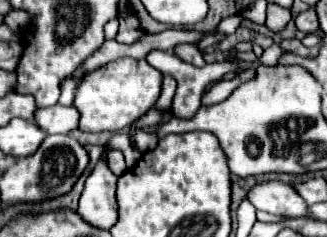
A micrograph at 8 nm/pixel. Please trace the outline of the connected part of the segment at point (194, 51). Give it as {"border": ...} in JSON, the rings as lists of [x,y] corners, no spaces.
{"border":[[[191,44],[175,46],[175,54],[177,54],[181,60],[191,62],[191,64],[195,64],[195,66],[203,66],[203,64],[205,64],[205,60],[203,60],[199,48],[195,48],[195,46],[191,46]]]}

